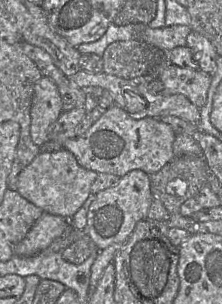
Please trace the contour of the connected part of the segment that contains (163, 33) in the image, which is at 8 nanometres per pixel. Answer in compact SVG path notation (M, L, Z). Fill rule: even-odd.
M112 22L100 39L95 42L82 43L76 48L81 54L96 54L101 57L106 47L112 42L139 40L164 51L171 51L175 47L186 46L187 36L191 31L188 25L151 28L142 23L118 26Z

